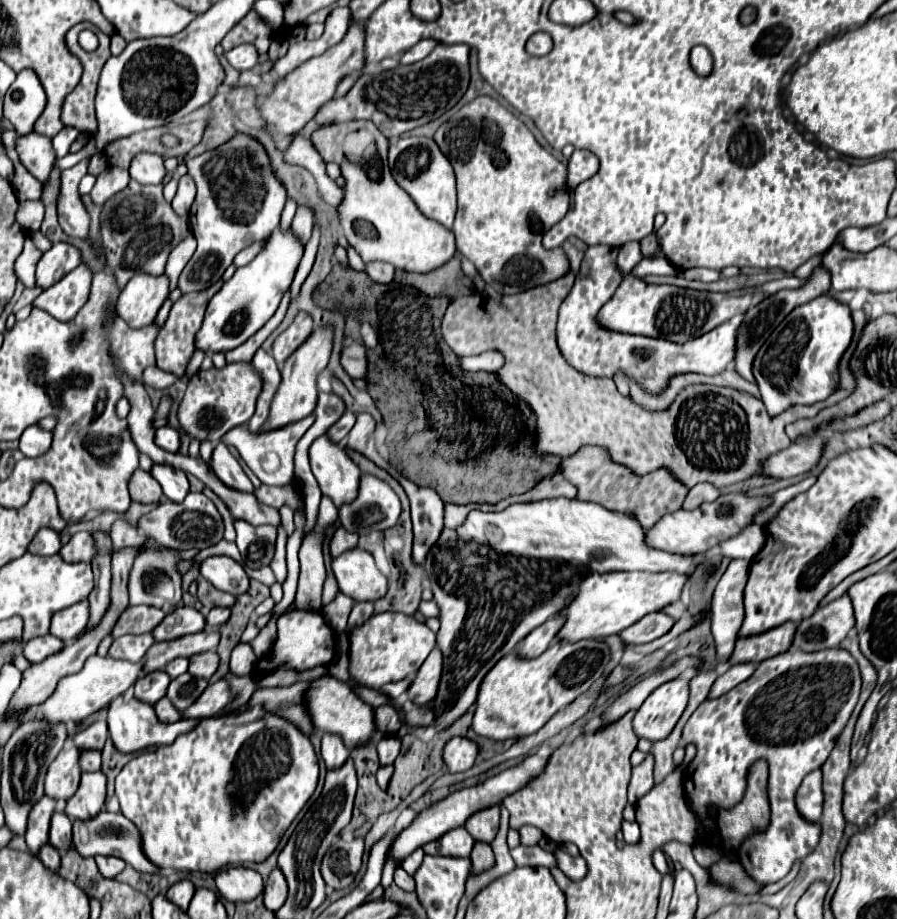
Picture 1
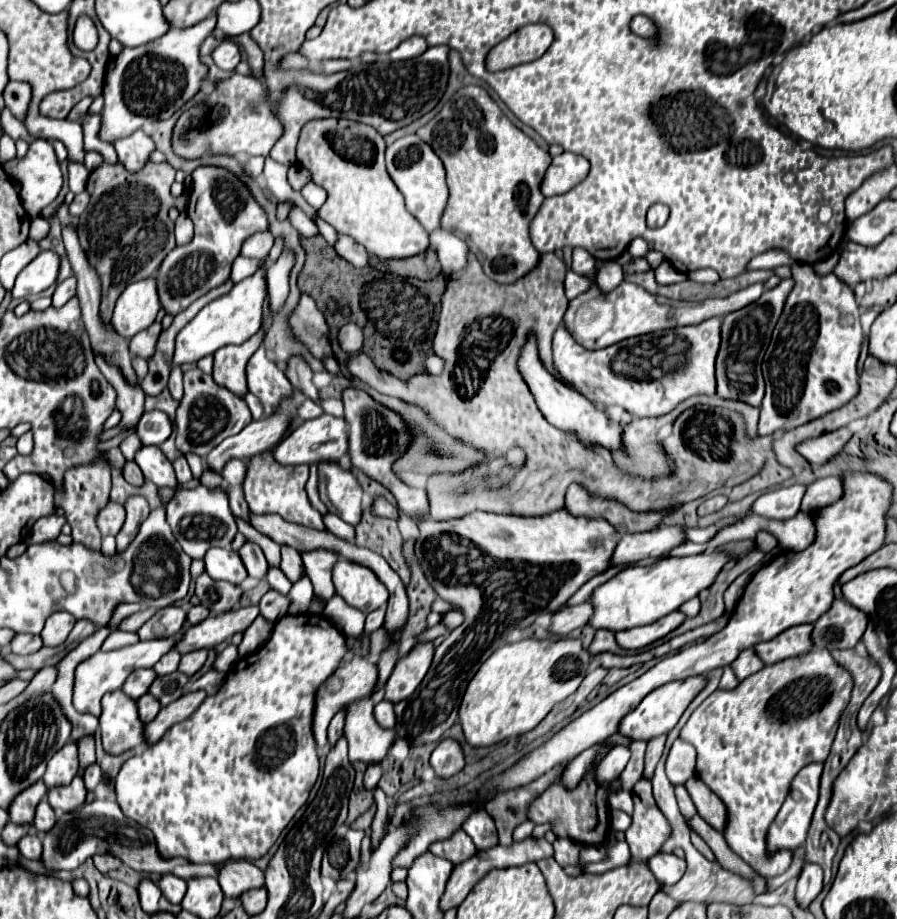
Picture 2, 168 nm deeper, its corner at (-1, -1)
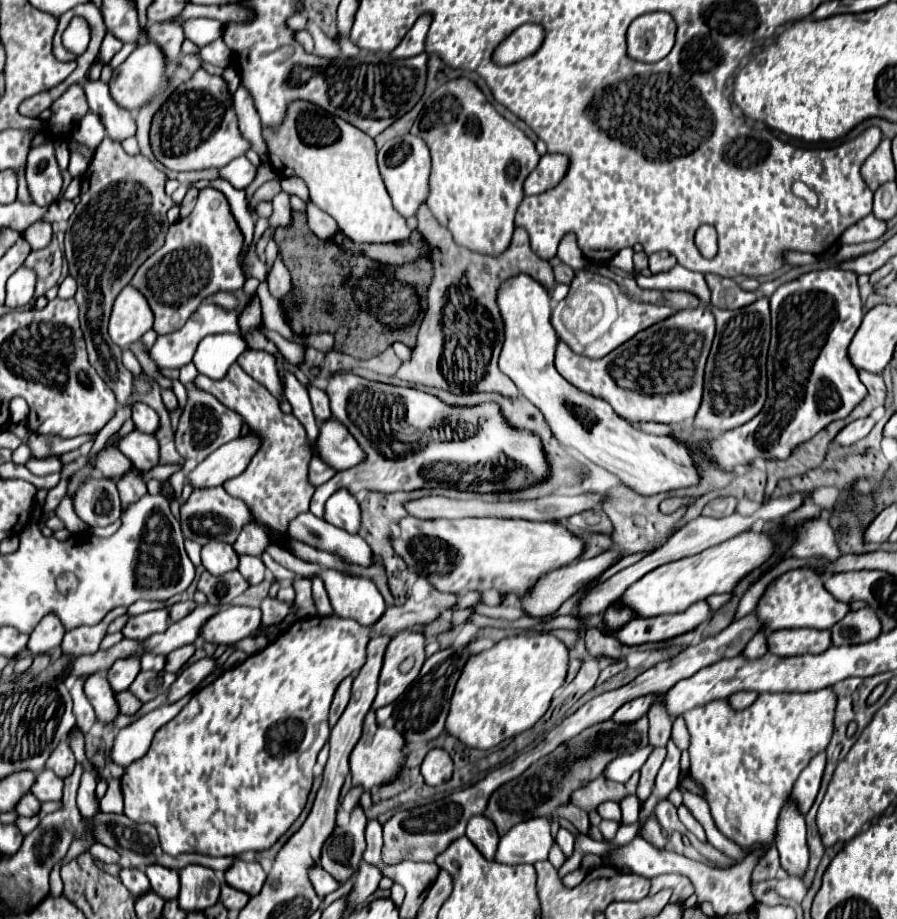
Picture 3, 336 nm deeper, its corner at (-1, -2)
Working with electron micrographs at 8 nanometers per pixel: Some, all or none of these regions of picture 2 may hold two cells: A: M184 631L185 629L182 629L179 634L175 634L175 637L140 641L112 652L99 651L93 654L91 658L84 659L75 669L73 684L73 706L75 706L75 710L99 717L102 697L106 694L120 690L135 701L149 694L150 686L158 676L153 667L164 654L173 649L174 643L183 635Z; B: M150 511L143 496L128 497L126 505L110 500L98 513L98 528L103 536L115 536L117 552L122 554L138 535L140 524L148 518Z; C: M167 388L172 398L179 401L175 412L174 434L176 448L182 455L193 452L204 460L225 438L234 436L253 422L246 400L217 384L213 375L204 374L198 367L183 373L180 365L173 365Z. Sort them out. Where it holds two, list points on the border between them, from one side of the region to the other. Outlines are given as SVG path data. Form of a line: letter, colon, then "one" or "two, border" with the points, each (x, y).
A: two, border (152, 669), (137, 669), (124, 682), (123, 690)
B: two, border (125, 505), (125, 518), (116, 536)
C: two, border (183, 373), (183, 391), (179, 401)

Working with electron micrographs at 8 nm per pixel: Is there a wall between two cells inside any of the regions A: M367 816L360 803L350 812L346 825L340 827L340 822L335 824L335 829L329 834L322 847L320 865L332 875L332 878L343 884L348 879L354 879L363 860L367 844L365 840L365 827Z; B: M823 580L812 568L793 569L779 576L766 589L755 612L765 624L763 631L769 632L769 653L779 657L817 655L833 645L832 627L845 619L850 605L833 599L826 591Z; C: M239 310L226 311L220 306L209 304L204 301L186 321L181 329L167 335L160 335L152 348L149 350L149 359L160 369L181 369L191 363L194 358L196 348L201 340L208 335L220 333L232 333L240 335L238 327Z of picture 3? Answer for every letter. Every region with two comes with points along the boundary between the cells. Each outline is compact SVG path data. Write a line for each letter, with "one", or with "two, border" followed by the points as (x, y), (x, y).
A: one
B: two, border (830, 630), (792, 627), (777, 628), (769, 632)
C: one

